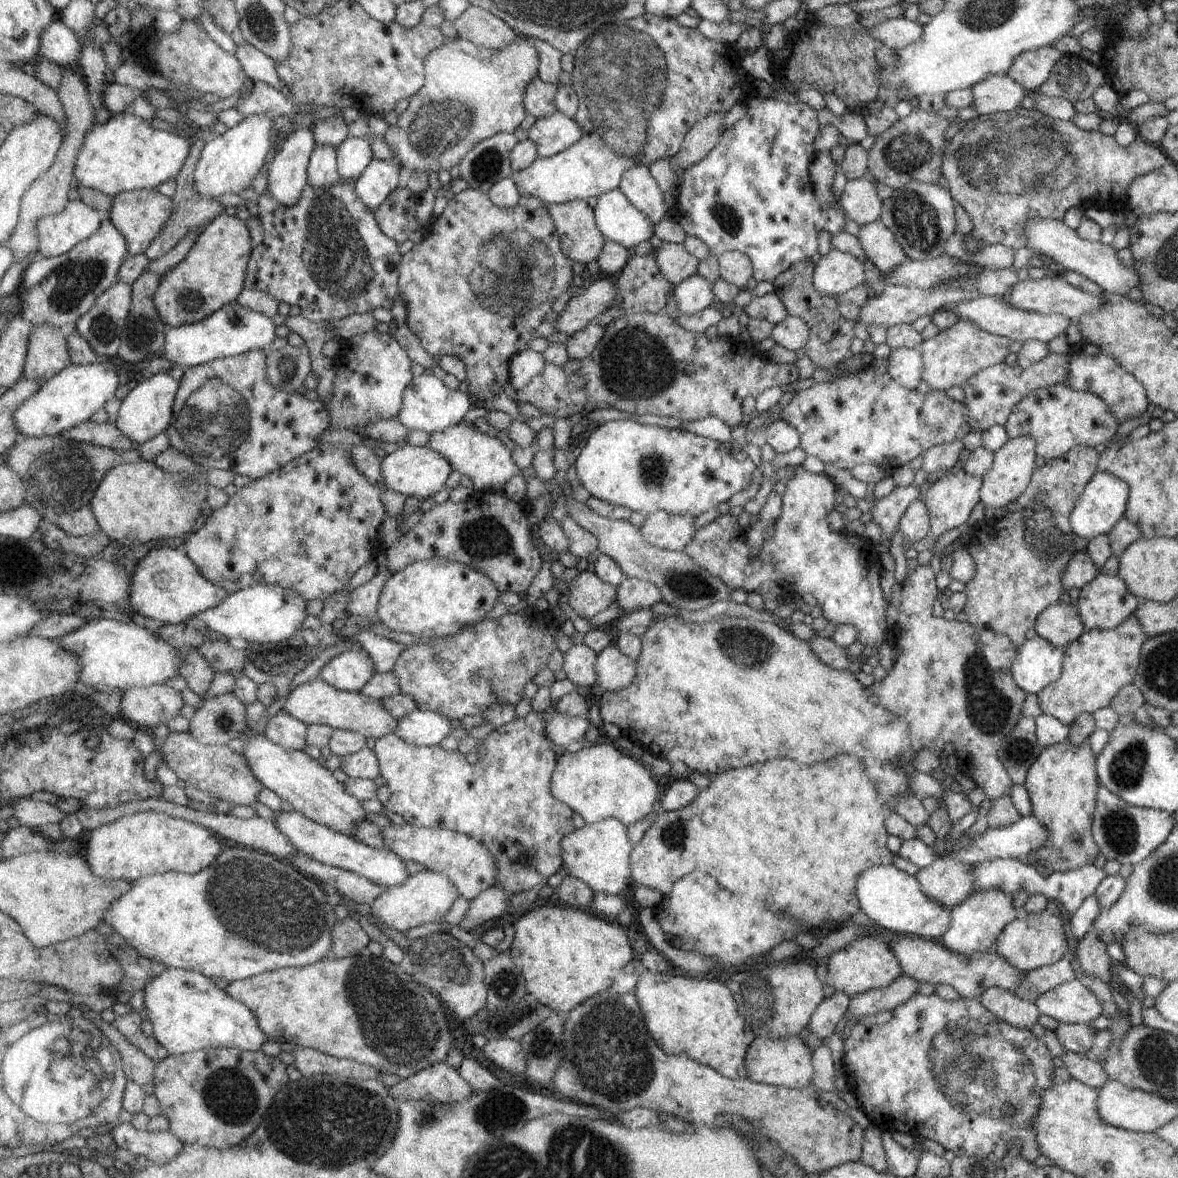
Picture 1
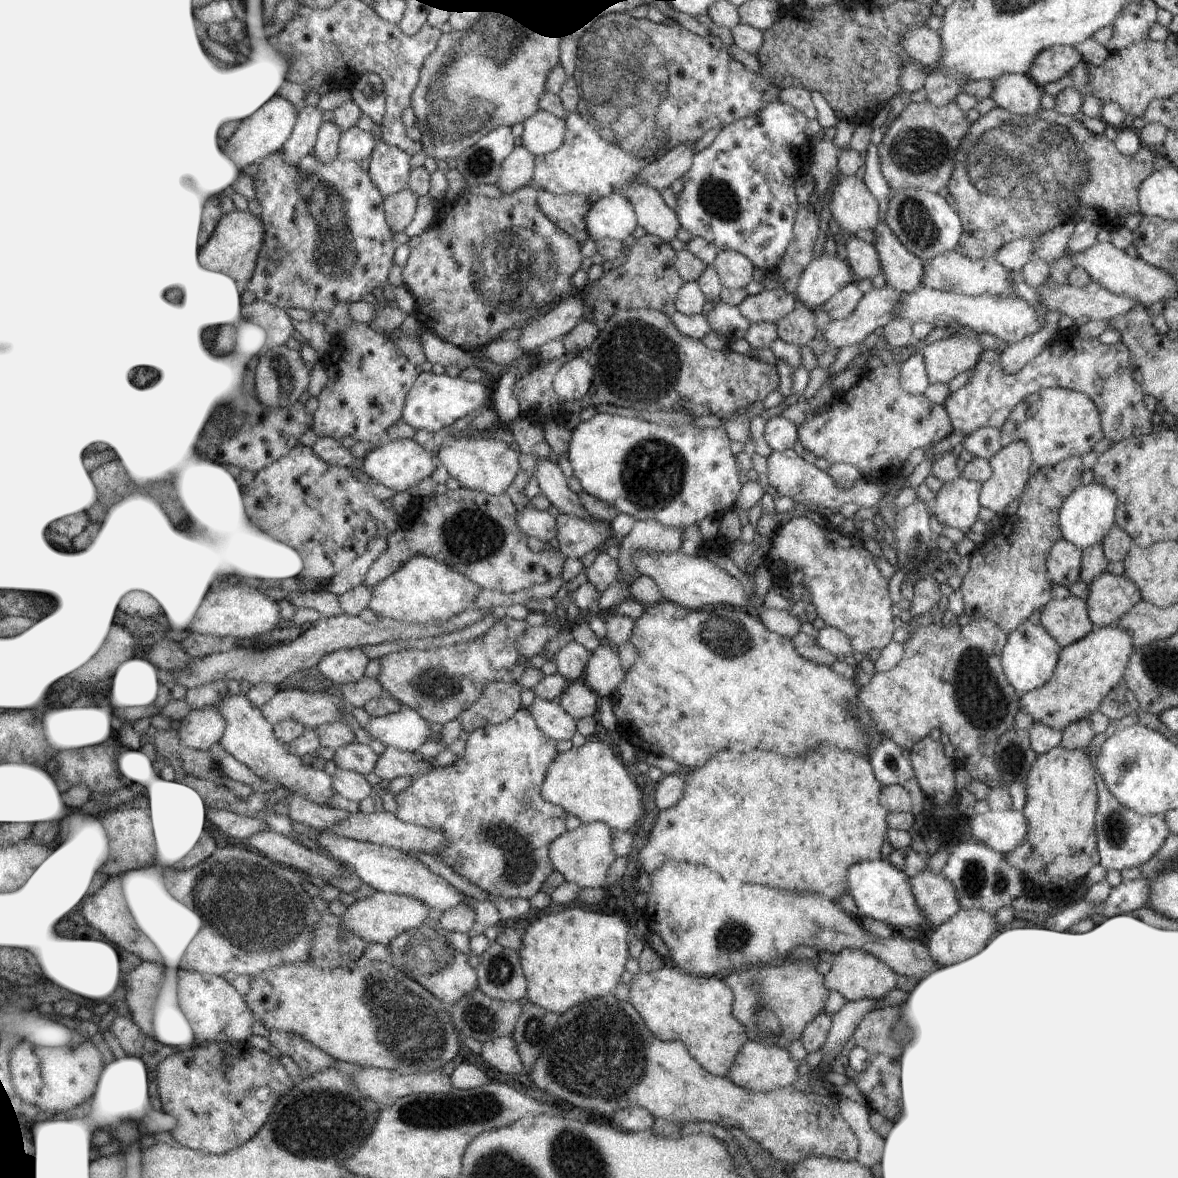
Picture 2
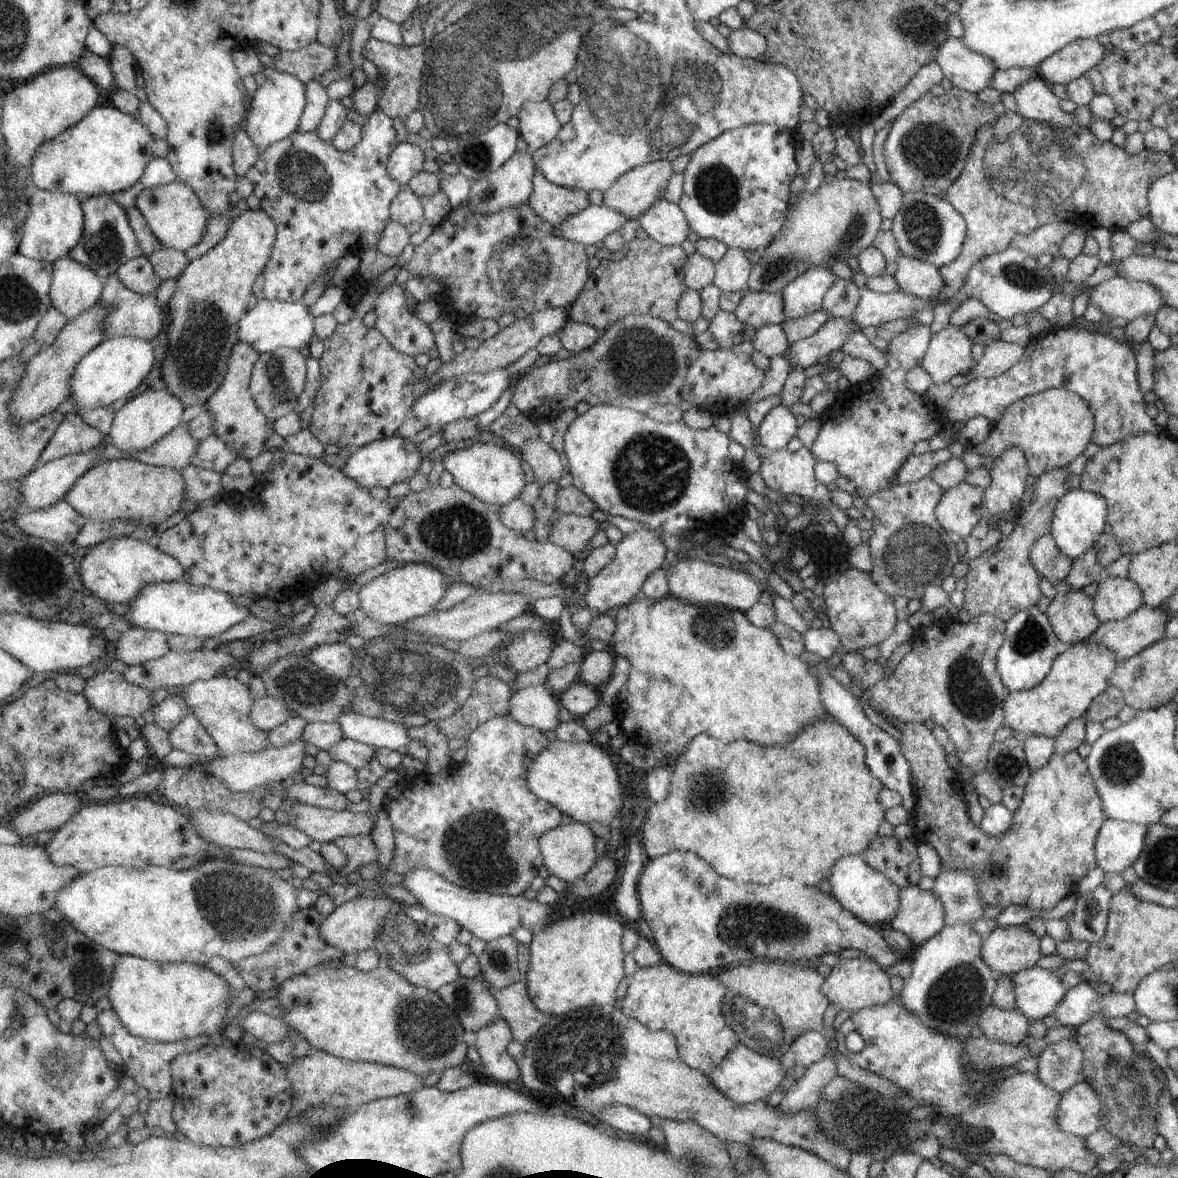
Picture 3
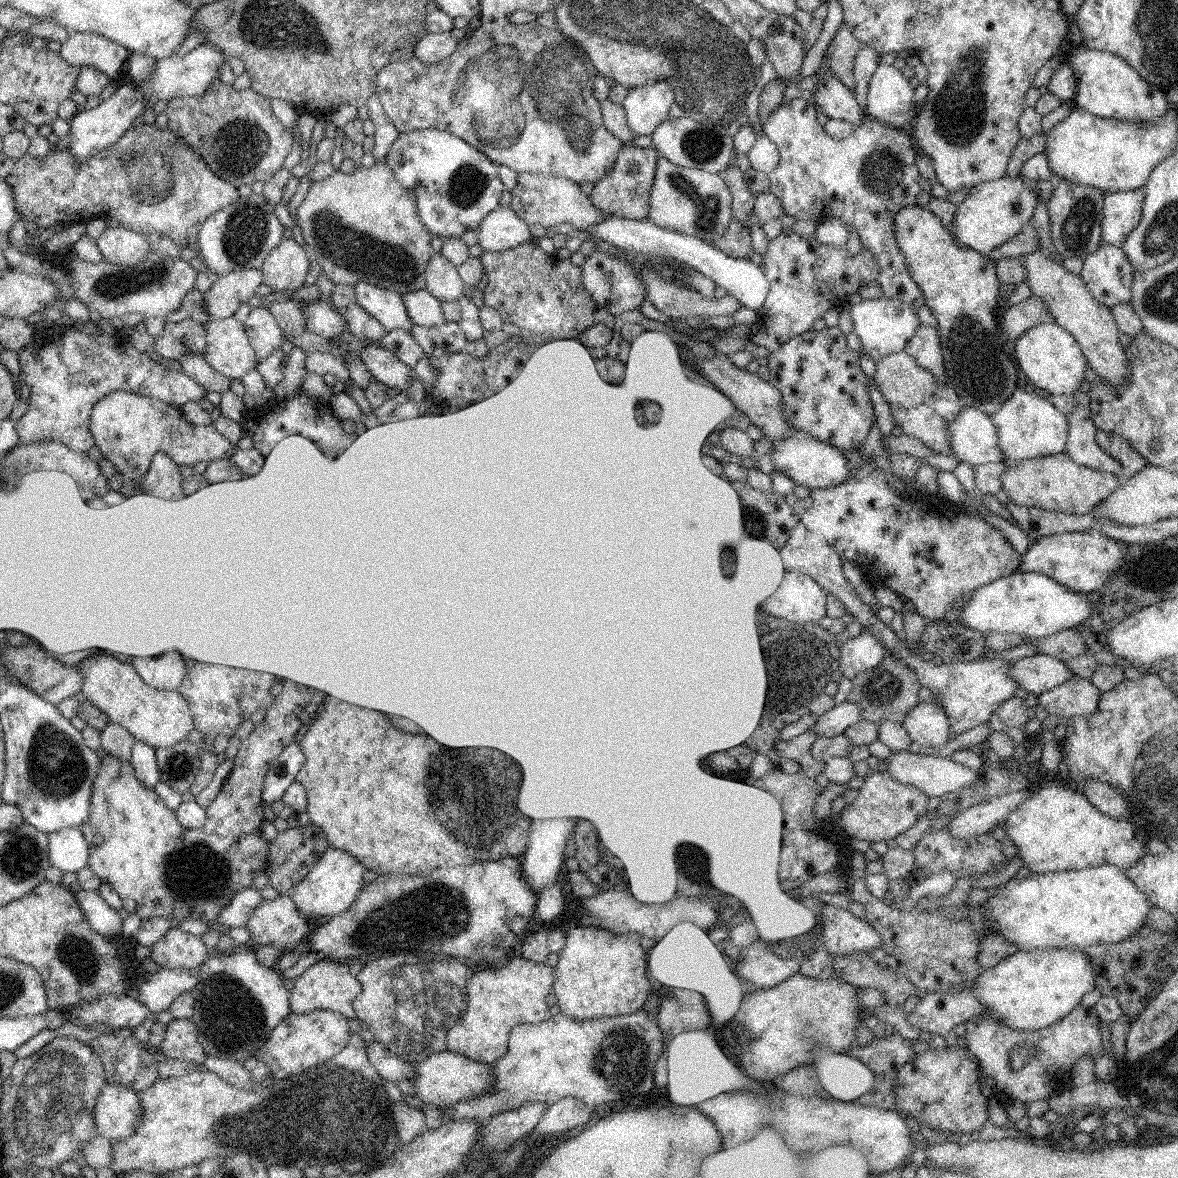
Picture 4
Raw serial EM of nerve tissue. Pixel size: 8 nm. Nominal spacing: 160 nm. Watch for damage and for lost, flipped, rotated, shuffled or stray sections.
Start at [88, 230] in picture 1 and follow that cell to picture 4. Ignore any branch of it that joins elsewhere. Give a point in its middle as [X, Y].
[1120, 212]

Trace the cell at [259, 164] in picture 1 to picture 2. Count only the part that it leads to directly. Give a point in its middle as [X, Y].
[267, 129]

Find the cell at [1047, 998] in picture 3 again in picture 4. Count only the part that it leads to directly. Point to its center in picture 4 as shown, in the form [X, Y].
[157, 993]

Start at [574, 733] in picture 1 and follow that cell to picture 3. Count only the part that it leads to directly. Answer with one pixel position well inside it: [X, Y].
[536, 707]

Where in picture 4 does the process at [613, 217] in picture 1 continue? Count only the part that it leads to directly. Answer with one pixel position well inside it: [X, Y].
[743, 281]

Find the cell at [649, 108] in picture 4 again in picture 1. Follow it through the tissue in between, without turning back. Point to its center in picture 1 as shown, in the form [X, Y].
[559, 132]

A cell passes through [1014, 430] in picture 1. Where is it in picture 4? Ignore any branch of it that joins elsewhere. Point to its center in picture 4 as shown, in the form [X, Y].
[129, 428]

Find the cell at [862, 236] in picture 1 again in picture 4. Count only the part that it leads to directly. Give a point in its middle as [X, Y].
[230, 290]

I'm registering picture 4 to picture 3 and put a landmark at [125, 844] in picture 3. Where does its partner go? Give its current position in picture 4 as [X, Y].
[1052, 844]

